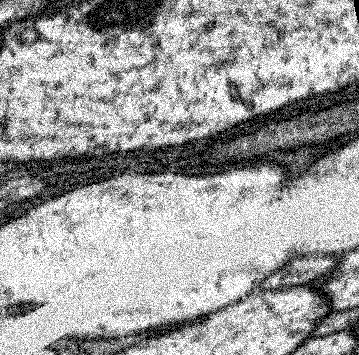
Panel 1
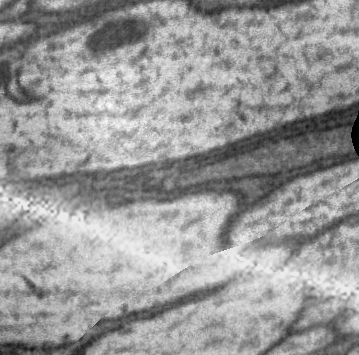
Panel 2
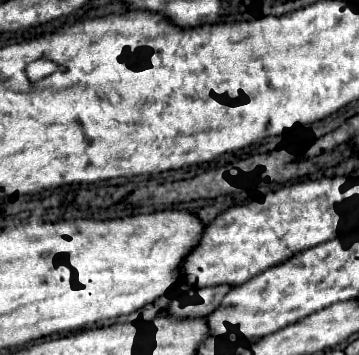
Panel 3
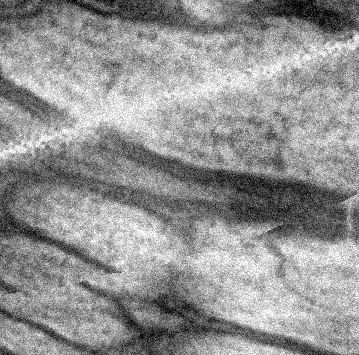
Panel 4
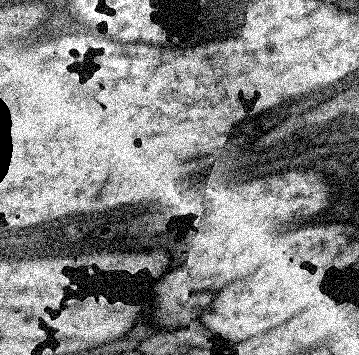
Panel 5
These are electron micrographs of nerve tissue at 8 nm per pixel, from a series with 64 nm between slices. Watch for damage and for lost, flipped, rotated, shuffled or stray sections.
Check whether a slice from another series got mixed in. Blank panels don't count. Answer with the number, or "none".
none

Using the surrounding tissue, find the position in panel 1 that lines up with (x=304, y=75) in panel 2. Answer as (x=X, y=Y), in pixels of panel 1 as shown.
(x=297, y=50)

